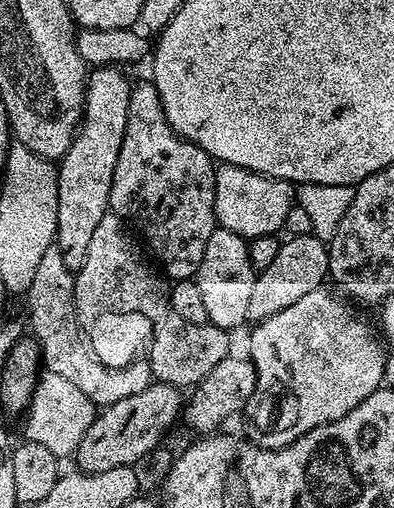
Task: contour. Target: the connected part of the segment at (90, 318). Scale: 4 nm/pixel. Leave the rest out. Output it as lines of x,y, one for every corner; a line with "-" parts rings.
108,212
103,216
103,220
96,225
95,232
92,233
86,259
80,270
76,271
71,295
73,309
77,311
77,325
85,333
89,347
103,364
111,368
123,368
138,361
148,351
149,342
153,338
153,327
167,310
166,279
141,259
141,254
133,247
128,233
130,234
130,231
126,223
119,215

